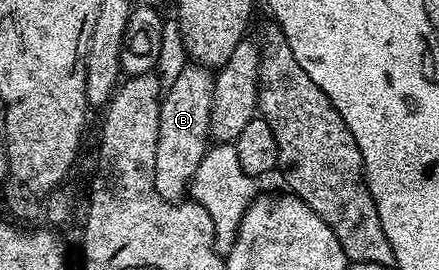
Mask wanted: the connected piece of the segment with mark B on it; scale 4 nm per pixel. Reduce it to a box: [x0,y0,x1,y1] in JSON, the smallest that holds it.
[155,63,215,201]

